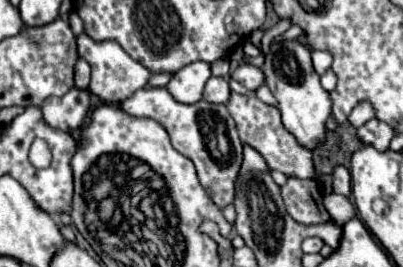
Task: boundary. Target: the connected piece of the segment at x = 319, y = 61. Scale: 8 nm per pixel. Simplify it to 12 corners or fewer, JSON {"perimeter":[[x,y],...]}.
{"perimeter":[[313,51],[313,69],[317,75],[329,71],[331,55]]}

